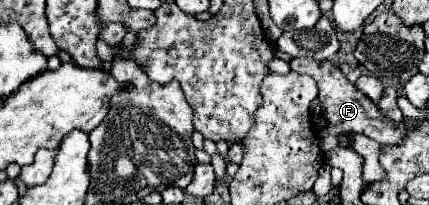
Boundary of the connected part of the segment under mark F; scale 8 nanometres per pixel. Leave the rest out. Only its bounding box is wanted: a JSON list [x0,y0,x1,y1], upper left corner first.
[291,58,405,152]

